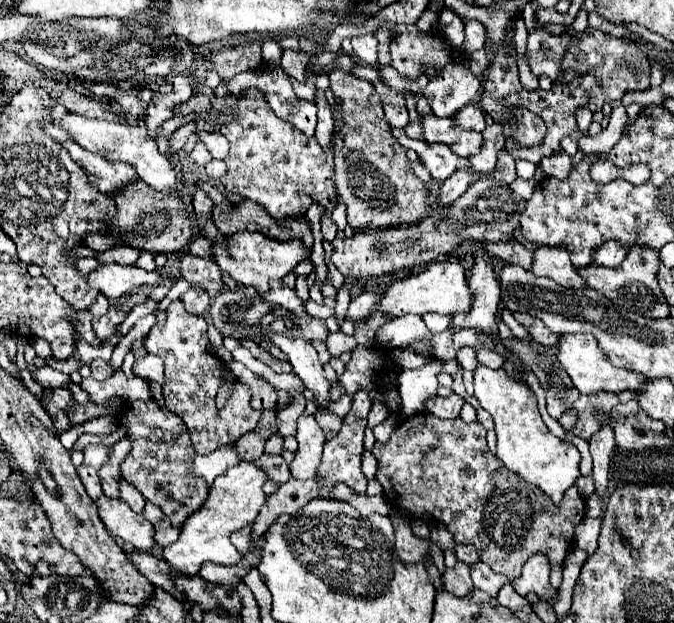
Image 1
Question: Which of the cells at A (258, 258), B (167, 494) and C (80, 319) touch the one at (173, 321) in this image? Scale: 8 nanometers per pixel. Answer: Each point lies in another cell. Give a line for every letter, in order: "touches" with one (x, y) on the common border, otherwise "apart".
A: apart
B: touches (185, 425)
C: apart

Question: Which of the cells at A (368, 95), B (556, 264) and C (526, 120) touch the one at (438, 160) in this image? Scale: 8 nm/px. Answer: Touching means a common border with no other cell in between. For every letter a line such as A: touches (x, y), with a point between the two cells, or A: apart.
A: touches (397, 140)
B: apart
C: apart

